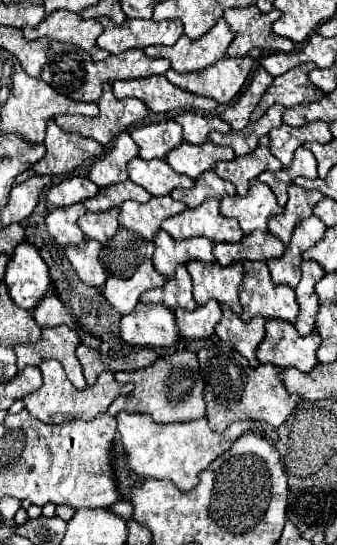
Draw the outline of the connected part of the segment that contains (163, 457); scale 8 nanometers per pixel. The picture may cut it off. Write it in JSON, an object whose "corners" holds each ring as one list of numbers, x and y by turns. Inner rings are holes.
{"corners":[[117,414,117,432,129,470,143,478,171,480,179,490,193,490,199,484,199,474,209,468,209,464,219,454,229,450,235,438,247,430,261,432,257,422,235,422,223,434,219,434,209,428,205,418,199,418,195,422,155,424,147,414]]}

